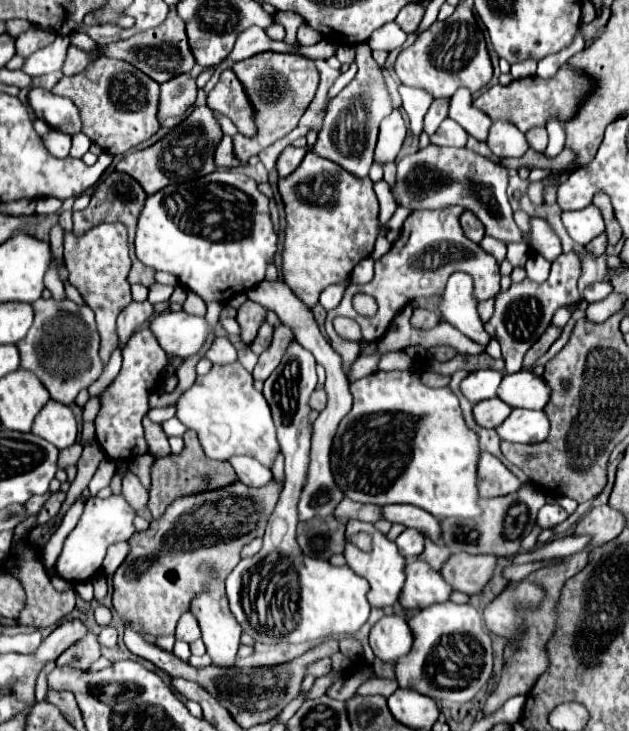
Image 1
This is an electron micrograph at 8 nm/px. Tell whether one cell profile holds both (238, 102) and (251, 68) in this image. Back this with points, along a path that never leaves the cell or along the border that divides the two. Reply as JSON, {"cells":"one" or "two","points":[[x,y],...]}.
{"cells":"two","points":[[232,69],[241,81],[241,84],[243,84],[244,89],[247,90],[249,100],[253,108],[255,108],[256,136],[246,137],[240,133]]}

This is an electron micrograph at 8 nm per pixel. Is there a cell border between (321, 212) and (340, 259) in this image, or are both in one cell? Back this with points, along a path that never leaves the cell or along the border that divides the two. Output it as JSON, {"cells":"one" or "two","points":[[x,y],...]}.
{"cells":"one","points":[[330,246]]}

